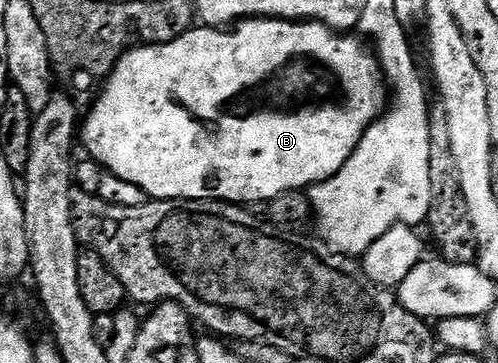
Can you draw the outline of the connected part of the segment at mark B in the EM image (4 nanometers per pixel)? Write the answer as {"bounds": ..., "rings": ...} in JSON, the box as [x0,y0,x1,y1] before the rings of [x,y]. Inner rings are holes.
{"bounds":[79,17,379,207],"rings":[[[251,17],[244,21],[238,21],[232,28],[194,27],[189,32],[184,33],[182,37],[175,38],[174,41],[168,41],[162,45],[142,45],[138,48],[130,49],[128,53],[123,54],[113,69],[113,72],[109,74],[107,80],[104,82],[104,85],[106,84],[105,90],[103,90],[103,85],[103,88],[100,90],[100,93],[102,92],[101,98],[94,103],[93,110],[89,113],[89,118],[86,121],[84,118],[83,128],[80,130],[79,137],[82,142],[85,140],[85,149],[89,152],[86,154],[92,160],[108,170],[112,176],[123,179],[132,185],[139,186],[144,191],[146,198],[156,199],[158,201],[227,201],[242,207],[249,207],[252,201],[268,203],[268,201],[275,199],[279,195],[308,190],[309,186],[317,185],[319,182],[326,181],[335,176],[343,167],[343,163],[347,163],[347,159],[351,159],[355,147],[359,147],[363,135],[373,126],[373,122],[377,120],[379,116],[379,108],[377,109],[377,77],[379,81],[379,66],[374,54],[366,46],[365,49],[353,38],[353,35],[342,35],[340,32],[327,28],[326,25],[320,25],[317,21],[282,21],[275,17]]]}

